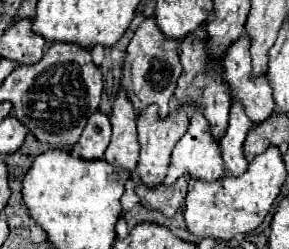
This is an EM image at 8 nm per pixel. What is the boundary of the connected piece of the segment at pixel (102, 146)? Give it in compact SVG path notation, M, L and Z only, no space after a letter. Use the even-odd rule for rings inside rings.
M94 111L88 117L88 123L84 127L84 133L80 137L80 151L78 155L84 159L102 159L106 153L106 147L110 143L110 117L102 111Z

